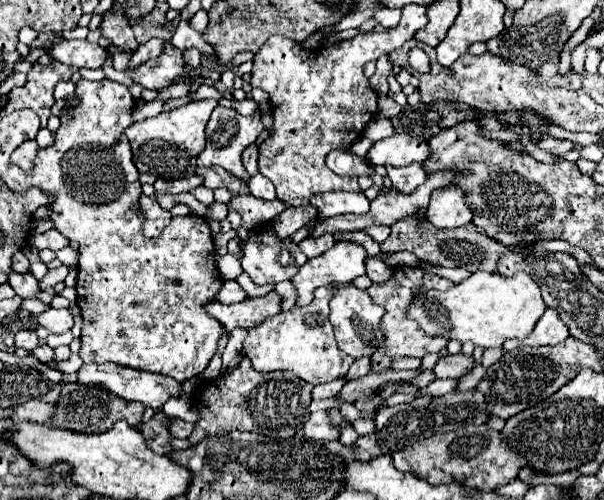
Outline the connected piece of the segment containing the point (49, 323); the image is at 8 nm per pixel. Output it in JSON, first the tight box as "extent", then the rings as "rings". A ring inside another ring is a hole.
{"extent":[37,308,73,334],"rings":[[[49,308],[41,316],[37,316],[37,324],[43,326],[43,328],[47,328],[53,334],[63,334],[63,332],[69,332],[71,330],[73,316],[71,316],[71,310],[69,308],[67,310]]]}

